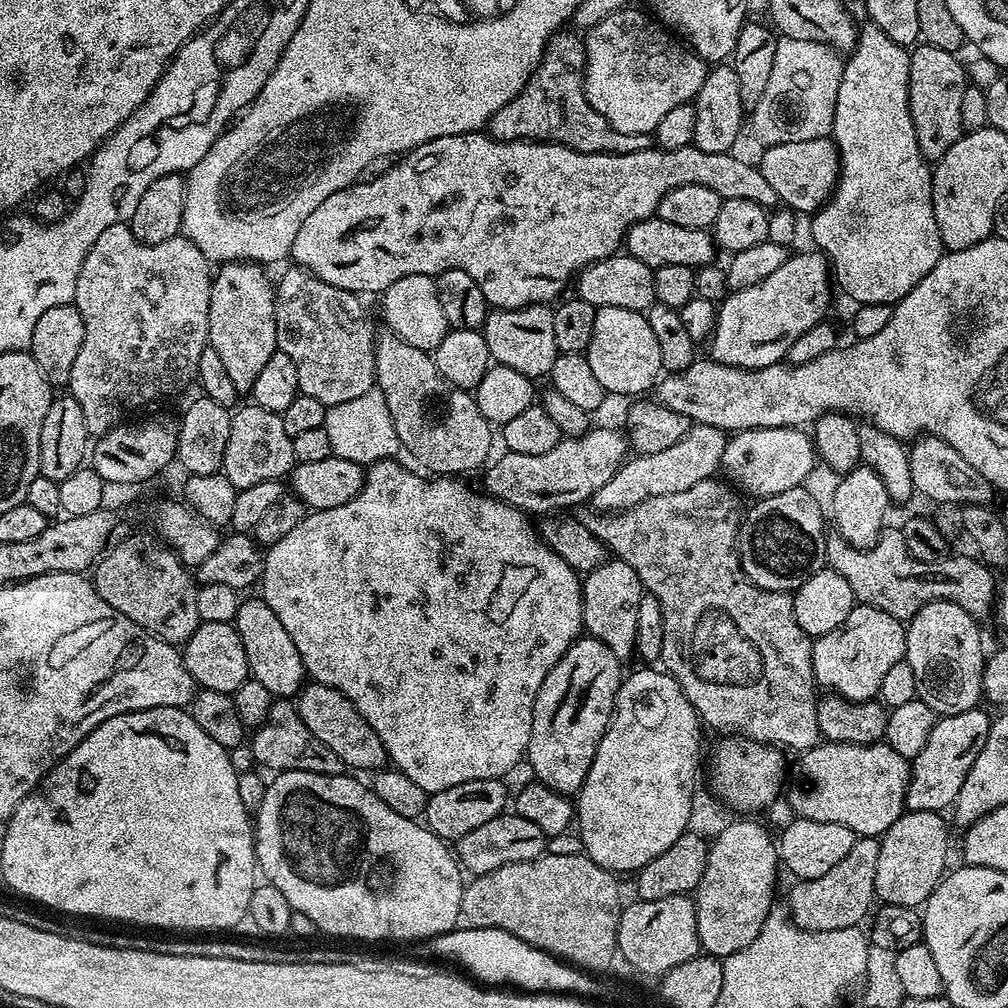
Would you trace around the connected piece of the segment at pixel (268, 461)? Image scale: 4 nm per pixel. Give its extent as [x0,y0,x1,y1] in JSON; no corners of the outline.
[222,402,297,490]

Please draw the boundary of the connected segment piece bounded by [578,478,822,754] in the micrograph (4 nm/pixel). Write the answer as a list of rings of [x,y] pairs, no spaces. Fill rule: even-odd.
[[[719,479],[703,480],[690,490],[678,490],[678,494],[662,494],[658,498],[648,498],[633,508],[625,508],[623,512],[605,514],[595,510],[579,513],[578,519],[583,522],[601,542],[615,559],[626,562],[638,574],[638,578],[644,584],[644,591],[649,596],[658,598],[662,606],[662,622],[664,633],[662,634],[662,661],[663,671],[673,676],[678,686],[686,694],[686,698],[694,706],[697,716],[705,725],[717,728],[720,734],[735,734],[746,740],[756,740],[760,744],[775,746],[781,750],[793,748],[796,754],[806,752],[815,744],[821,743],[820,727],[818,726],[818,714],[816,713],[816,701],[818,688],[814,678],[814,666],[812,665],[812,642],[813,637],[798,626],[794,618],[794,606],[792,596],[787,592],[771,592],[754,586],[748,580],[748,575],[740,569],[740,550],[738,541],[740,538],[740,526],[742,523],[742,508],[740,512],[740,500],[735,496],[727,483],[719,484]]]

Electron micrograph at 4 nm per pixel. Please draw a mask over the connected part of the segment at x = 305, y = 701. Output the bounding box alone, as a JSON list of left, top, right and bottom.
[294,682,389,770]

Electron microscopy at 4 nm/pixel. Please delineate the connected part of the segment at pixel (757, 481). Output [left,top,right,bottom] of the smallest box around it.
[720,428,818,498]

